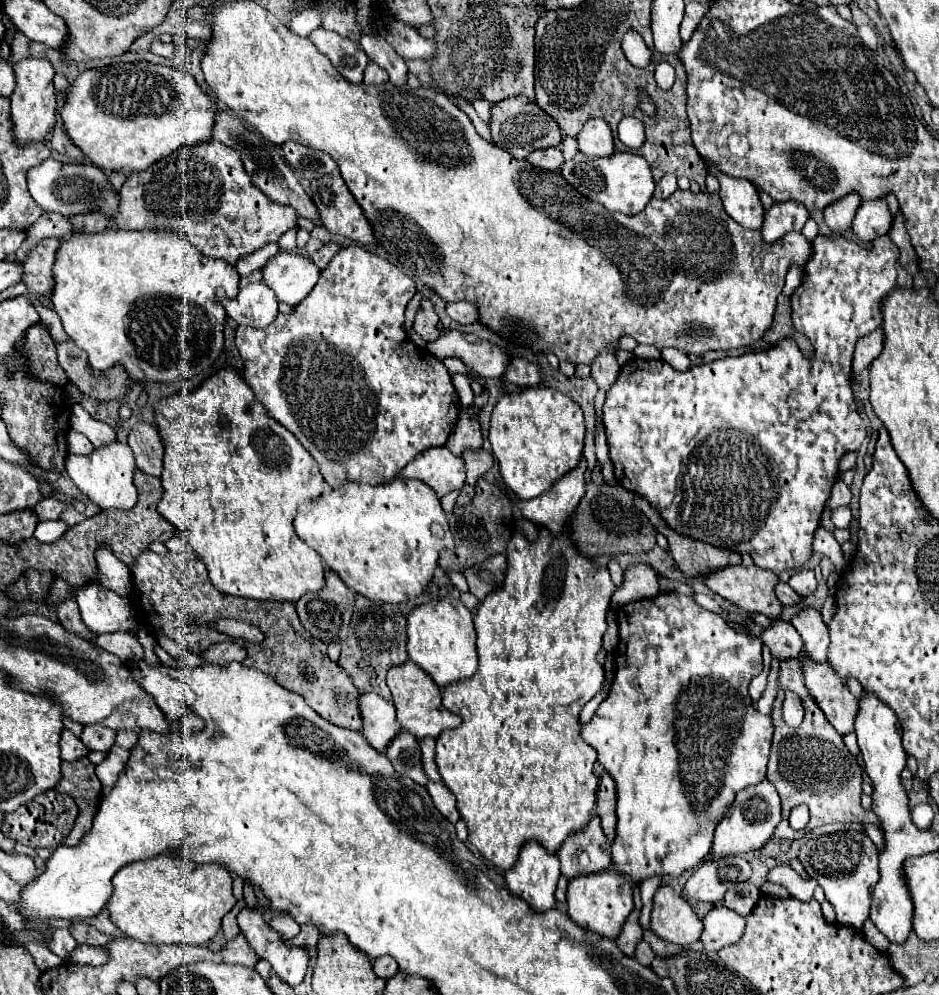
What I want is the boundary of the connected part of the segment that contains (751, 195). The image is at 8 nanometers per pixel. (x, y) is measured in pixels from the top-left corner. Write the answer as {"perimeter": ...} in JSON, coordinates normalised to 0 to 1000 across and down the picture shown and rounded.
{"perimeter":[[[758,167],[756,173],[767,181],[767,199],[771,211],[794,231],[809,231],[814,225],[814,209],[805,187],[792,179],[777,179],[765,175]]]}

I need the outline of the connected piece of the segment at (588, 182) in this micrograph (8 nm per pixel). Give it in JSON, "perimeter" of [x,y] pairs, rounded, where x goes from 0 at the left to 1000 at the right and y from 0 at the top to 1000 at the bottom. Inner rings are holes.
{"perimeter":[[[654,153],[645,159],[626,159],[622,155],[613,155],[609,161],[599,165],[599,177],[624,199],[639,203],[650,213],[662,215],[679,215],[692,203],[696,195],[696,181],[692,175],[692,167],[686,159],[671,153]]]}

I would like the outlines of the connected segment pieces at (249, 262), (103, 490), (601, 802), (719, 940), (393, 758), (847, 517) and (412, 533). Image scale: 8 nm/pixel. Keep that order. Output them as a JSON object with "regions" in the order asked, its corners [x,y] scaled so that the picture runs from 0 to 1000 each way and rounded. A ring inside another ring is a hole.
{"regions":[[[[288,243],[288,245],[279,247],[279,249],[275,249],[273,253],[258,257],[258,259],[251,263],[251,271],[253,271],[256,277],[264,277],[264,275],[268,275],[271,271],[277,271],[277,269],[285,263],[285,259],[290,259],[290,257],[296,255],[296,253],[298,253],[298,247],[296,247],[294,243]]],[[[121,444],[117,448],[102,450],[94,458],[75,456],[70,460],[70,474],[83,492],[94,498],[106,513],[141,513],[145,507],[145,490],[141,486],[141,476],[145,472],[143,456],[138,448]]],[[[639,778],[637,794],[635,794],[635,818],[641,824],[641,834],[647,844],[654,844],[656,822],[654,822],[654,784],[650,778]]],[[[760,911],[750,921],[748,927],[750,927],[750,937],[745,945],[752,957],[765,957],[773,951],[788,947],[794,933],[794,923],[773,911]]],[[[424,736],[422,742],[415,746],[413,754],[411,754],[413,764],[417,766],[420,774],[428,780],[439,782],[441,786],[454,790],[456,782],[447,770],[447,752],[445,752],[445,744],[435,738],[435,736]]],[[[895,509],[886,513],[886,525],[890,531],[903,531],[907,525],[907,515],[903,509]]],[[[420,480],[417,484],[407,488],[368,484],[368,488],[349,492],[337,503],[319,505],[317,517],[313,521],[313,533],[322,545],[326,545],[343,559],[345,569],[358,575],[375,595],[386,597],[398,605],[415,607],[447,599],[462,581],[469,553],[483,551],[477,521],[462,492],[458,492],[458,488],[454,488],[452,484],[430,480]]]]}

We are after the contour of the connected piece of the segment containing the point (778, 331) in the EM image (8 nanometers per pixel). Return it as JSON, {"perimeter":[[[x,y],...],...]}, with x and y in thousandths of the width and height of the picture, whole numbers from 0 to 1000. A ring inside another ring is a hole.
{"perimeter":[[[831,295],[829,297],[829,310],[826,310],[826,318],[824,318],[824,326],[822,330],[814,336],[814,342],[820,346],[829,346],[831,340],[839,340],[846,338],[846,328],[843,328],[843,314],[841,314],[841,299]]]}

